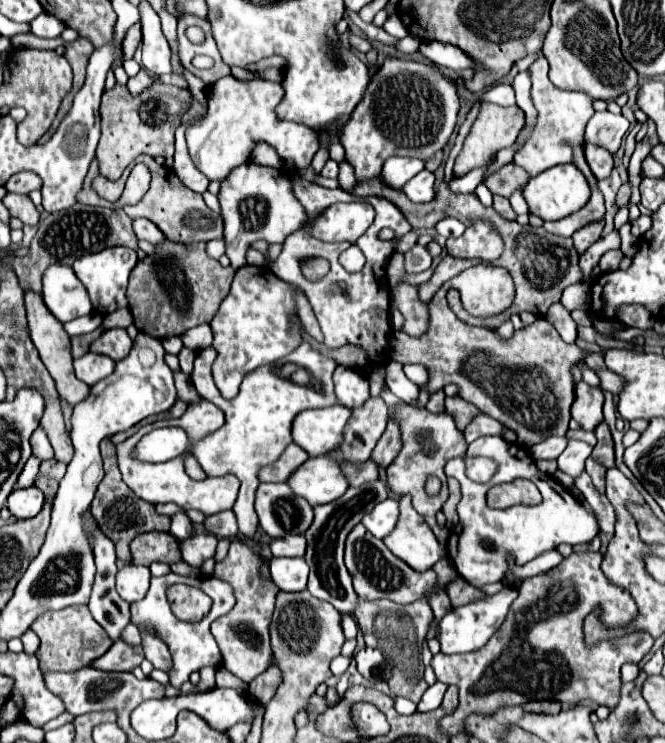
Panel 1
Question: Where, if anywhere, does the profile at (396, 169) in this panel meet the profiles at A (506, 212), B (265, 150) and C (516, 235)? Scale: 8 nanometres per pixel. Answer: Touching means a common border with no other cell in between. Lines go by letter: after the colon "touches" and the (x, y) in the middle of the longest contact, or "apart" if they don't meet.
A: apart
B: apart
C: touches (387, 185)

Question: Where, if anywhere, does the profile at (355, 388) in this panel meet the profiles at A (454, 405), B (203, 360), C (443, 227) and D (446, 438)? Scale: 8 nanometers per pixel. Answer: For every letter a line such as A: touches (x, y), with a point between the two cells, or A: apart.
A: apart
B: touches (333, 385)
C: apart
D: apart

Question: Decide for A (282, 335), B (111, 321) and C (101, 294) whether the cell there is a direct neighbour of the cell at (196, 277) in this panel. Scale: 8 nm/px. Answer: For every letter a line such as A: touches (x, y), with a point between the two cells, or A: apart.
A: touches (224, 297)
B: touches (131, 315)
C: touches (128, 283)

